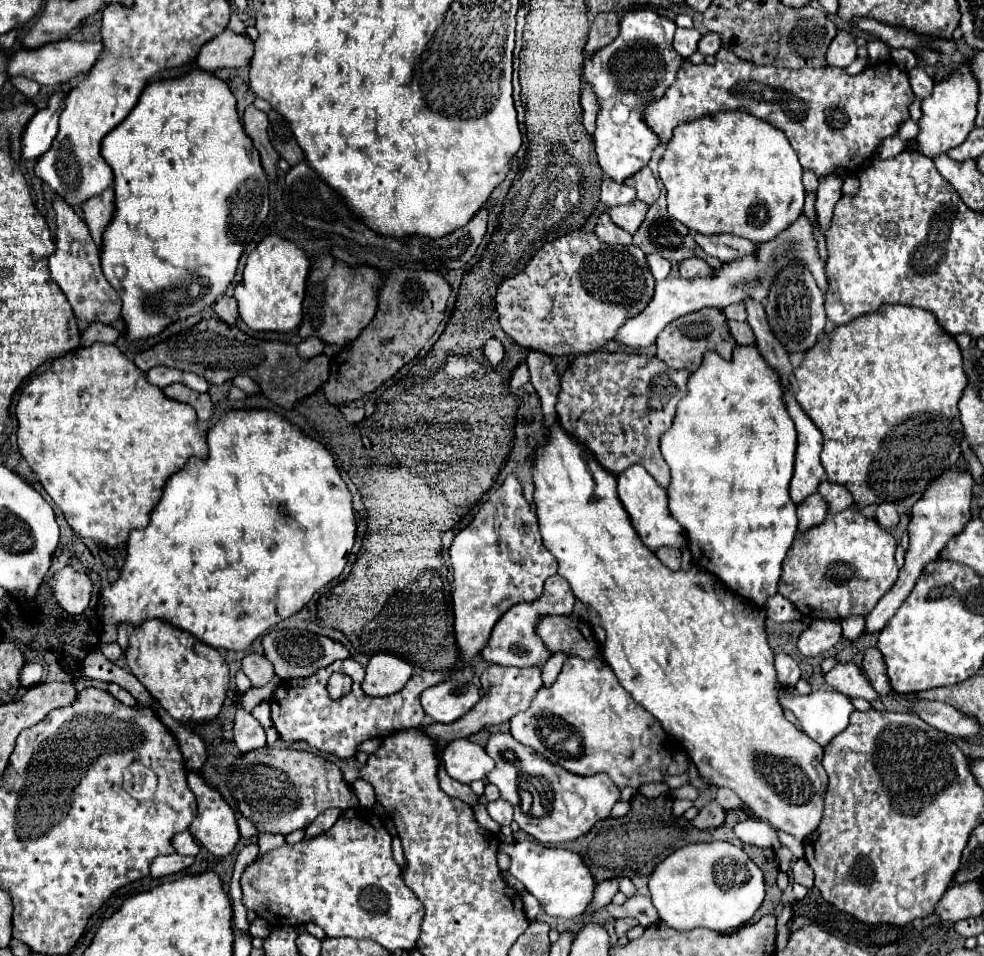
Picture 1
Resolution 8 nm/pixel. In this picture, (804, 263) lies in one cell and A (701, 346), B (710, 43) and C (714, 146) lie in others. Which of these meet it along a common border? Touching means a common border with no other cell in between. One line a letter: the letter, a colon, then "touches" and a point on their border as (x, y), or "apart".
A: touches (683, 315)
B: apart
C: touches (780, 232)

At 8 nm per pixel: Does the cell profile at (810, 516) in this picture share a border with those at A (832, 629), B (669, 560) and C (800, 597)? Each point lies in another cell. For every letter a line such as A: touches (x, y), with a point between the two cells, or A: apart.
A: apart
B: apart
C: touches (815, 525)

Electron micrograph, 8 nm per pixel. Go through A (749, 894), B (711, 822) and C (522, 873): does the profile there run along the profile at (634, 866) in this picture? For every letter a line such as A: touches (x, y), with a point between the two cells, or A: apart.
A: touches (690, 844)
B: touches (707, 829)
C: touches (582, 861)

